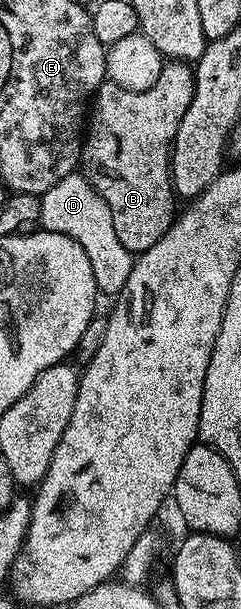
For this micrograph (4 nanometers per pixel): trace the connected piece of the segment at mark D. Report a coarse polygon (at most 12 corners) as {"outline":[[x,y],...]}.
{"outline":[[88,178],[40,198],[40,226],[74,238],[98,290],[120,294],[135,259]]}

